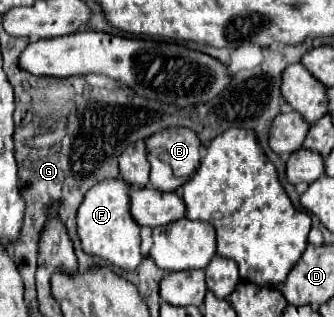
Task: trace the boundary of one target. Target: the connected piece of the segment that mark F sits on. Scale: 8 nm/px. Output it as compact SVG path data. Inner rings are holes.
M106 178L94 184L78 208L76 224L84 252L96 254L124 270L134 270L142 262L140 226L130 214L130 184L122 178Z

